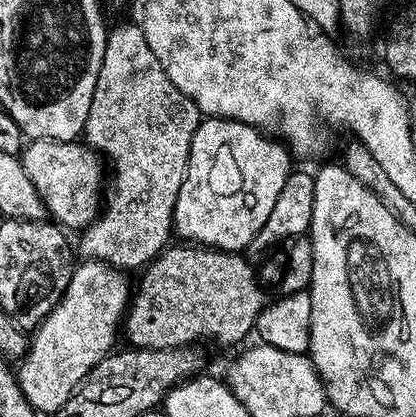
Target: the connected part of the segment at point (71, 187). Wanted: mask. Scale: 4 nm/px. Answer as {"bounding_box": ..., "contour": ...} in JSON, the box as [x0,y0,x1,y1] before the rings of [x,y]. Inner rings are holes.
{"bounding_box":[20,139,104,231],"contour":[[[34,139],[23,148],[20,160],[28,179],[32,179],[32,187],[36,187],[40,199],[46,205],[47,214],[53,217],[54,213],[53,220],[59,226],[81,231],[94,222],[104,197],[103,162],[85,144]]]}

